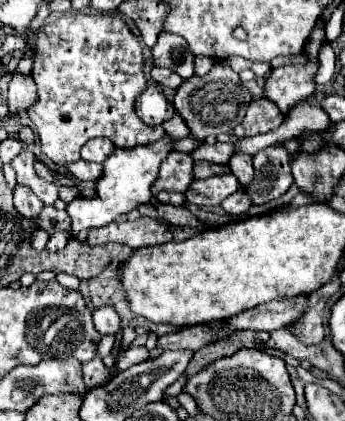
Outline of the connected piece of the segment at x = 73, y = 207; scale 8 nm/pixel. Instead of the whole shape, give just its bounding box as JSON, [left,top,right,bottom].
[68,135,174,235]

